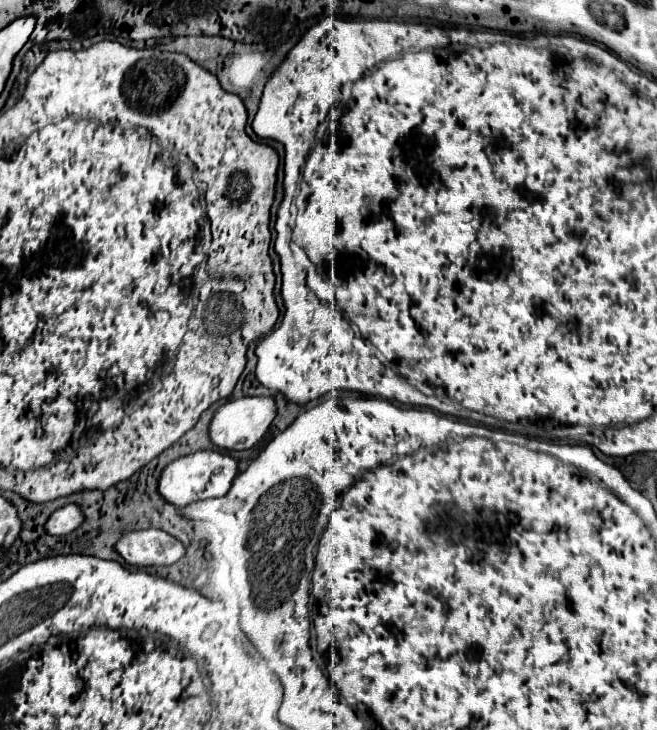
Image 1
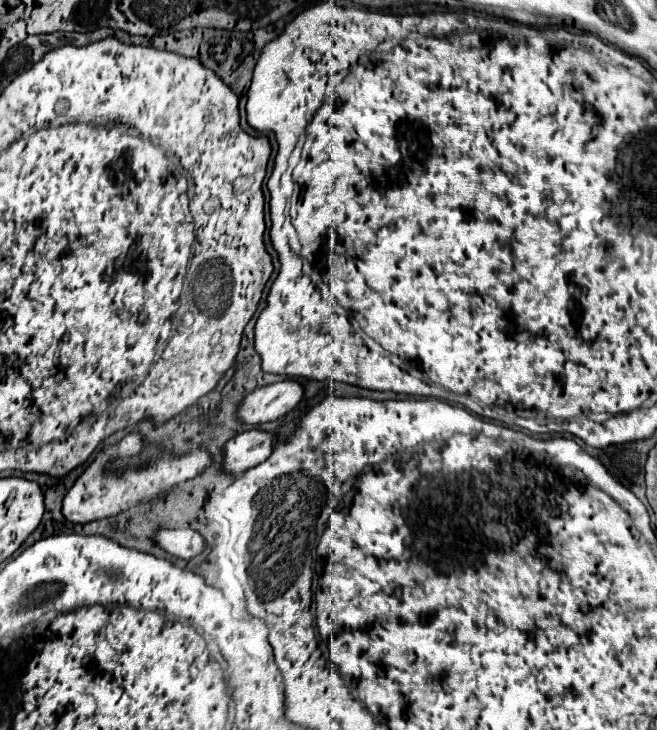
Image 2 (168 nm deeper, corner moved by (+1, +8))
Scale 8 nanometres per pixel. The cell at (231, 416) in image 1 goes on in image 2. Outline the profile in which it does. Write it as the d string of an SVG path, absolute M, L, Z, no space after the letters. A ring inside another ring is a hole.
M282 380L248 394L238 406L238 418L244 424L272 422L290 412L304 398L304 386L296 380Z

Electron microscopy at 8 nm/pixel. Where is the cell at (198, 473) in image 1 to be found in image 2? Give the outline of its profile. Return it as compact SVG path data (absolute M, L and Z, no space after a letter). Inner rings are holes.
M246 430L226 442L224 448L224 470L230 474L246 472L248 468L264 462L274 446L276 434L264 430Z

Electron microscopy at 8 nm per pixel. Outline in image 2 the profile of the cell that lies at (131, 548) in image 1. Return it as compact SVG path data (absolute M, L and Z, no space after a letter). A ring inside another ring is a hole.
M158 530L154 536L156 544L162 546L168 554L190 560L204 550L204 538L196 530Z

